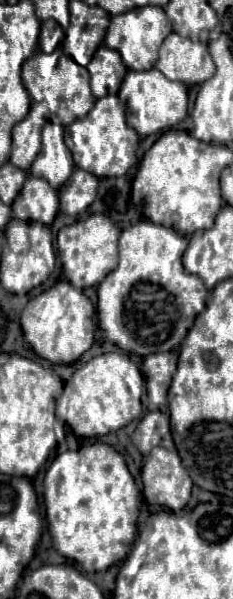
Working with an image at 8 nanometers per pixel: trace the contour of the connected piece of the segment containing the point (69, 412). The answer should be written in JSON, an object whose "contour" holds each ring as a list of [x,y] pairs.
{"contour":[[[108,352],[92,358],[74,372],[74,376],[68,380],[68,388],[70,398],[64,400],[58,416],[68,422],[76,436],[82,438],[96,438],[116,432],[142,412],[144,378],[140,368],[125,353]]]}

